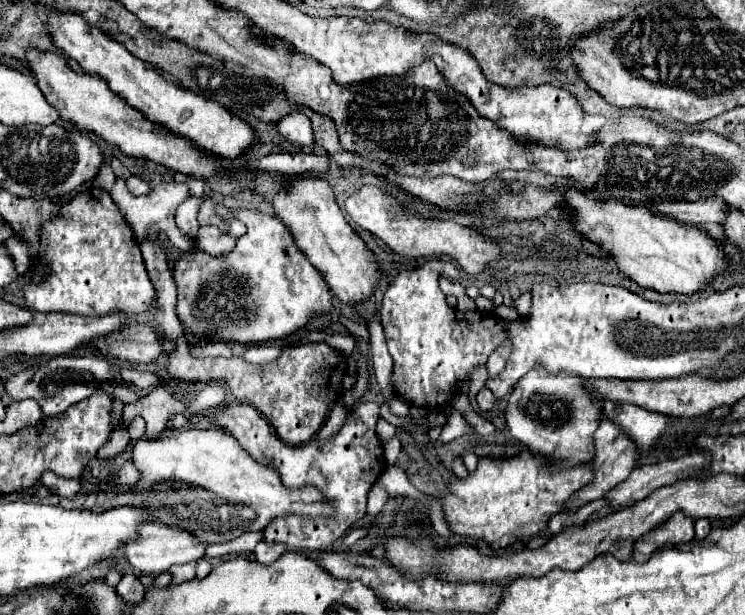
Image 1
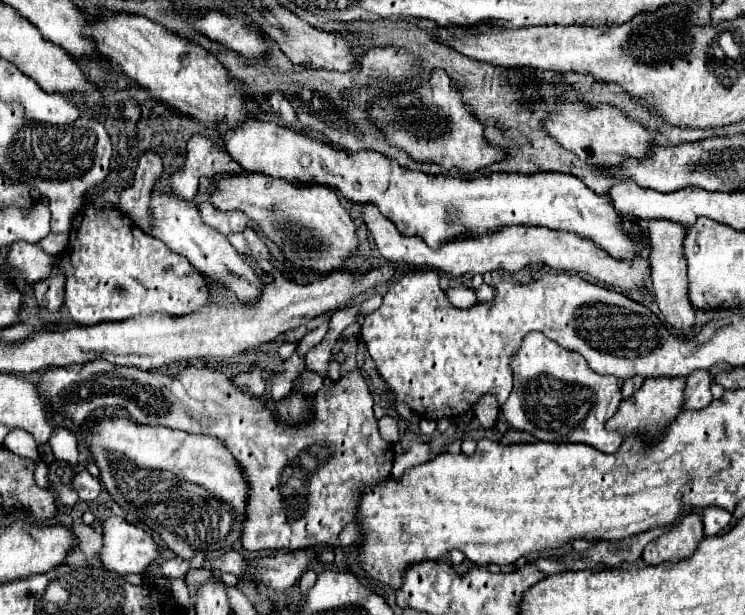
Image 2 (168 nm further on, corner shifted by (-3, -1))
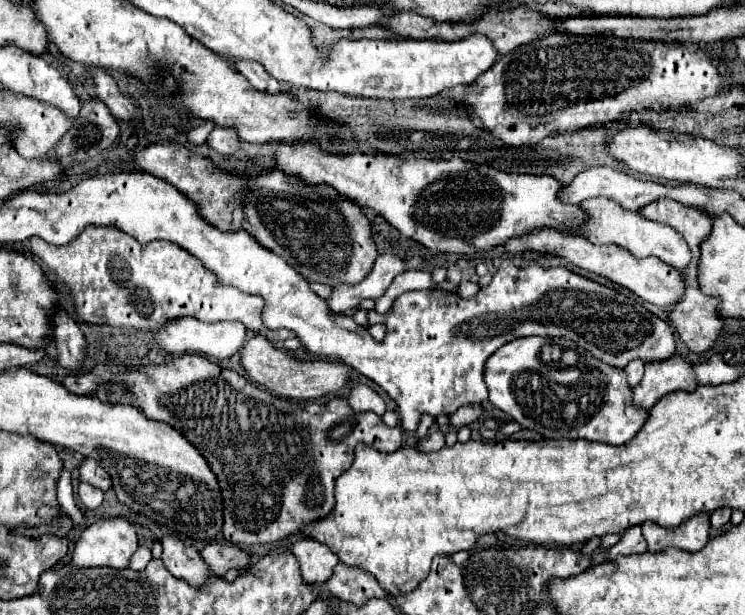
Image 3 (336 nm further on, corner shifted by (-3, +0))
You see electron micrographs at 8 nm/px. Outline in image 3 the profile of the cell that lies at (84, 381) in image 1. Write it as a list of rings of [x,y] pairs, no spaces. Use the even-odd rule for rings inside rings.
[[[184,354],[170,360],[168,364],[138,366],[136,370],[128,368],[122,362],[102,362],[96,364],[90,372],[64,376],[62,384],[74,394],[90,396],[110,382],[126,386],[146,418],[176,428],[208,460],[214,474],[218,476],[224,498],[222,534],[232,544],[272,544],[276,540],[302,534],[304,526],[332,514],[336,504],[334,482],[352,466],[354,448],[360,442],[374,446],[382,454],[396,452],[402,446],[400,428],[388,428],[374,412],[354,412],[346,398],[336,396],[324,404],[306,402],[304,406],[286,398],[272,396],[266,390],[256,388],[238,372],[220,368],[218,364],[208,362],[198,354]]]

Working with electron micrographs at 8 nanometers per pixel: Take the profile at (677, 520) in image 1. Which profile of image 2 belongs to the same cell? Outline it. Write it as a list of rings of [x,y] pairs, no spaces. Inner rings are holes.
[[[688,513],[684,517],[684,521],[676,523],[668,533],[650,541],[644,547],[642,559],[650,565],[658,565],[664,561],[688,559],[694,555],[702,537],[704,537],[702,517],[698,513]]]

